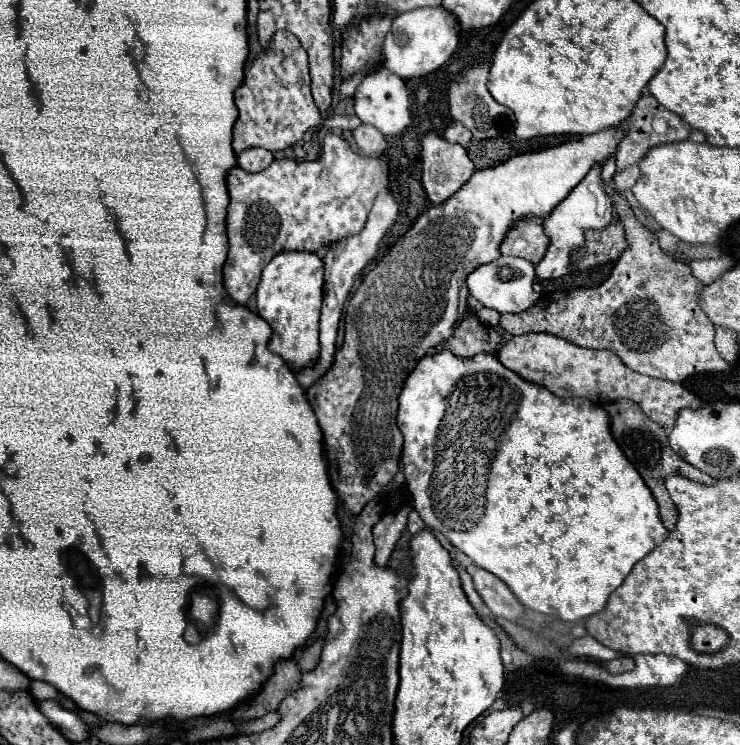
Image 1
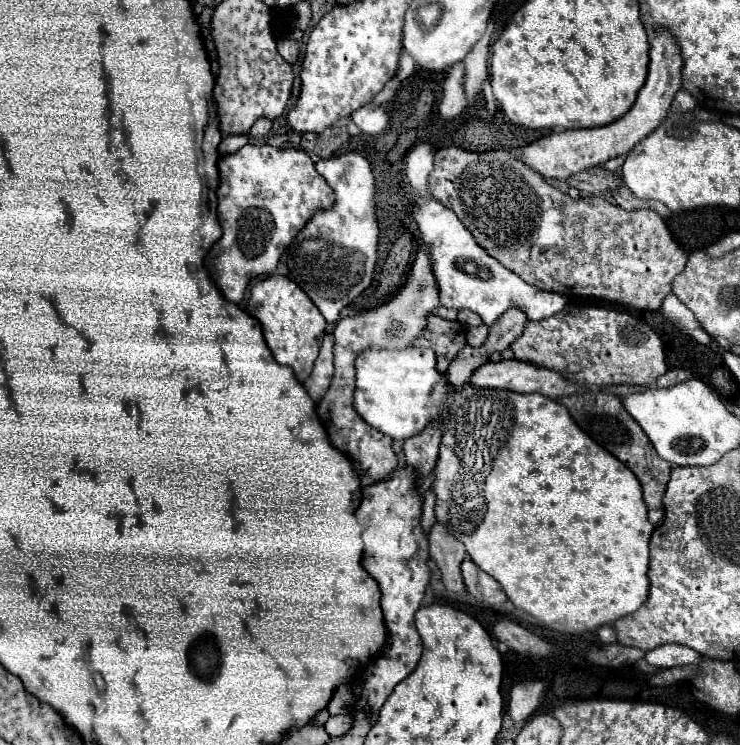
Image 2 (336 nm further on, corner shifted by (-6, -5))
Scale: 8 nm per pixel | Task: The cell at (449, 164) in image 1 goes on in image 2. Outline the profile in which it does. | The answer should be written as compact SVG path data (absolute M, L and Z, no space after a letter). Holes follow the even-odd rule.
M457 62L447 72L445 82L443 82L443 100L439 104L439 114L441 114L443 124L459 116L461 110L465 108L465 94L463 94L461 82L463 82L463 62Z

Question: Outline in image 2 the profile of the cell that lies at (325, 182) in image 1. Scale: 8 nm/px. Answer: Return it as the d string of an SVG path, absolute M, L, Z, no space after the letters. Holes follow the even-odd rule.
M247 144L235 154L227 154L219 158L219 222L223 228L221 240L213 246L213 250L207 254L209 270L221 290L221 294L233 302L239 304L243 300L243 294L249 286L249 282L261 274L269 274L277 268L277 262L281 254L289 248L293 238L305 228L305 224L313 218L315 212L325 210L333 206L333 190L329 190L329 184L321 174L317 174L313 160L307 152L299 148L275 148L269 144Z

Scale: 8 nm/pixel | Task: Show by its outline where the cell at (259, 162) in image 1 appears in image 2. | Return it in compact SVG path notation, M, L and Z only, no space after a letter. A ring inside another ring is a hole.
M261 118L257 124L253 124L249 136L255 138L255 140L261 140L261 138L265 138L269 134L269 130L271 130L271 122L265 120L265 118Z

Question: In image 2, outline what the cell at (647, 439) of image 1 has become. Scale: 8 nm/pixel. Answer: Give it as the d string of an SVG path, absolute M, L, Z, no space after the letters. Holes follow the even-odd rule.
M589 392L589 394L573 394L565 396L559 402L563 402L575 422L581 426L583 432L587 432L597 444L601 444L605 450L609 450L615 458L619 458L641 482L643 486L643 500L649 508L661 508L663 506L663 492L669 482L671 464L659 458L659 454L653 450L653 444L649 442L647 434L629 418L627 410L621 406L619 398L613 394L603 392Z

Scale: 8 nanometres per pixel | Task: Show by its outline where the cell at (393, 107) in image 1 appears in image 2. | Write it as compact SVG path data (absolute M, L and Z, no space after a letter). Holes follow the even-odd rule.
M367 104L363 108L359 108L351 120L361 128L363 134L379 134L389 126L389 112L385 108L381 108L379 104Z

